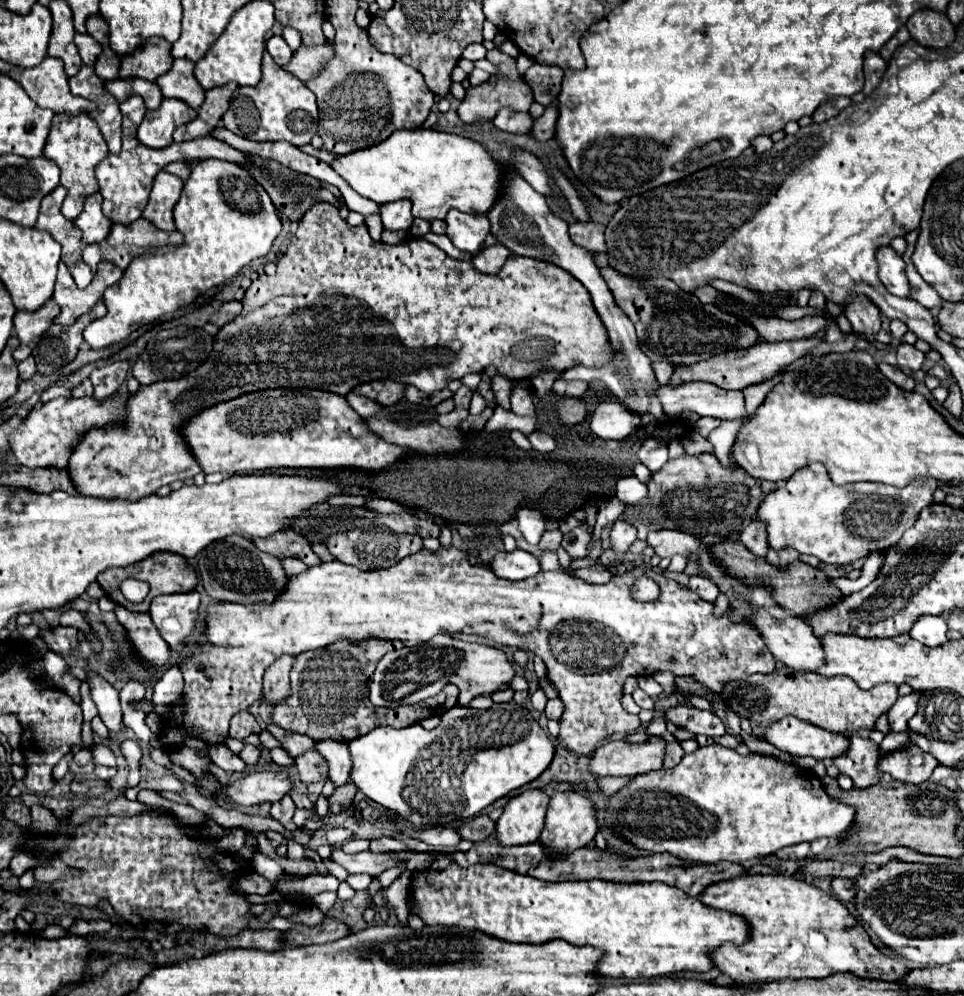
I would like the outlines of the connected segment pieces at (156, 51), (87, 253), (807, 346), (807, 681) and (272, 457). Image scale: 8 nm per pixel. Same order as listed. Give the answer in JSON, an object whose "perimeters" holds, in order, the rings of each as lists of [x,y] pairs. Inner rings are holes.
{"perimeters":[[[[152,37],[136,51],[122,57],[120,77],[142,77],[148,81],[156,81],[170,69],[172,61],[174,59],[170,53],[170,43],[162,37]]],[[[140,217],[132,225],[112,225],[108,237],[100,243],[92,243],[84,247],[84,261],[90,265],[92,273],[102,259],[116,263],[120,269],[126,269],[130,261],[152,247],[182,243],[182,233],[174,229],[172,233],[164,233],[156,229],[152,221]]],[[[798,339],[798,341],[782,341],[782,343],[758,343],[748,349],[724,351],[724,353],[718,353],[718,355],[706,359],[706,361],[694,363],[690,367],[684,367],[684,365],[676,367],[668,385],[676,387],[676,385],[690,383],[690,381],[704,381],[704,383],[718,385],[722,389],[744,389],[748,385],[756,385],[766,379],[772,379],[778,373],[778,369],[788,367],[792,361],[800,359],[804,353],[808,353],[818,343],[820,343],[818,339]]],[[[780,665],[780,669],[768,675],[748,677],[744,687],[740,683],[730,683],[722,697],[722,701],[730,705],[732,711],[756,723],[774,723],[786,715],[794,715],[800,721],[840,735],[852,735],[860,729],[874,729],[876,719],[888,713],[896,699],[898,687],[892,683],[882,683],[870,691],[862,691],[848,677],[822,677],[818,673],[796,671],[786,665]]],[[[264,389],[260,393],[244,393],[244,397],[236,397],[232,401],[222,401],[220,405],[212,405],[212,409],[202,409],[200,413],[192,415],[184,425],[182,425],[182,433],[184,443],[192,449],[192,455],[196,457],[198,465],[202,467],[204,473],[224,473],[224,475],[234,475],[234,473],[250,473],[250,471],[262,471],[262,469],[272,469],[272,467],[304,467],[304,469],[336,469],[336,467],[358,467],[358,469],[366,469],[366,471],[378,471],[384,469],[386,465],[394,463],[396,459],[400,459],[402,455],[408,455],[410,451],[398,445],[390,445],[386,441],[382,441],[380,437],[368,433],[364,421],[356,415],[356,411],[348,405],[346,397],[336,395],[336,393],[328,393],[328,391],[320,391],[320,389]]]]}

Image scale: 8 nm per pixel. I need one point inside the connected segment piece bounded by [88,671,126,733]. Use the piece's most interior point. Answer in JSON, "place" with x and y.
{"place":[107,700]}

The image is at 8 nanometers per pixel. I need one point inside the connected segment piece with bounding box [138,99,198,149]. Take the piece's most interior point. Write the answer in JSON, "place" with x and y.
{"place":[156,130]}

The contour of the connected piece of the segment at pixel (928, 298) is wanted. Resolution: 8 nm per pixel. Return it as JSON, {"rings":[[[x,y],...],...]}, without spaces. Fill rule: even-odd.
{"rings":[[[908,263],[904,271],[906,271],[906,277],[908,277],[908,281],[910,281],[910,289],[912,289],[912,293],[908,295],[908,299],[918,301],[918,303],[924,305],[926,309],[940,307],[942,301],[940,301],[938,293],[936,293],[930,285],[926,285],[926,281],[916,273],[916,267],[914,267],[912,263]]]}

